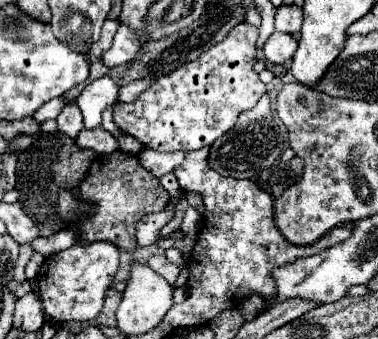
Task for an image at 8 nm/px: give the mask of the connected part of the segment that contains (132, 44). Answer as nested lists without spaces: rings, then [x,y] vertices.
[[[119,24],[119,30],[115,34],[115,40],[111,44],[109,50],[103,52],[101,60],[107,68],[115,68],[119,64],[125,64],[127,60],[133,60],[139,52],[139,48],[143,48],[143,44],[139,42],[139,34],[131,28],[125,28],[125,24]]]

